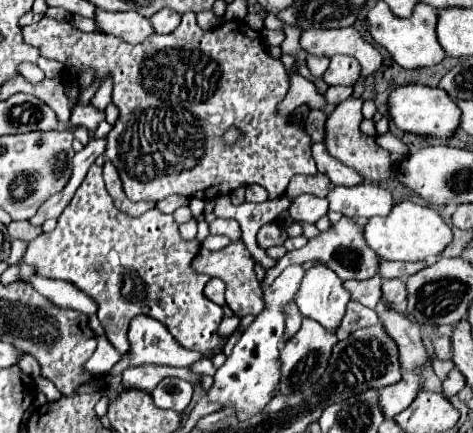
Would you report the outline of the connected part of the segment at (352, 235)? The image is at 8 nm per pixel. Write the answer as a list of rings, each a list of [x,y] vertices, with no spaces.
[[[344,219],[340,223],[336,223],[330,231],[326,233],[320,233],[318,237],[310,239],[302,249],[296,249],[296,251],[288,251],[284,257],[280,257],[276,261],[274,267],[266,269],[266,277],[262,279],[262,287],[268,287],[286,267],[290,265],[302,265],[306,261],[312,261],[312,259],[318,259],[318,261],[324,261],[338,277],[342,277],[344,281],[346,279],[368,279],[368,277],[374,277],[376,275],[376,269],[378,269],[378,255],[366,245],[364,237],[362,237],[362,227],[358,227],[356,223]]]

